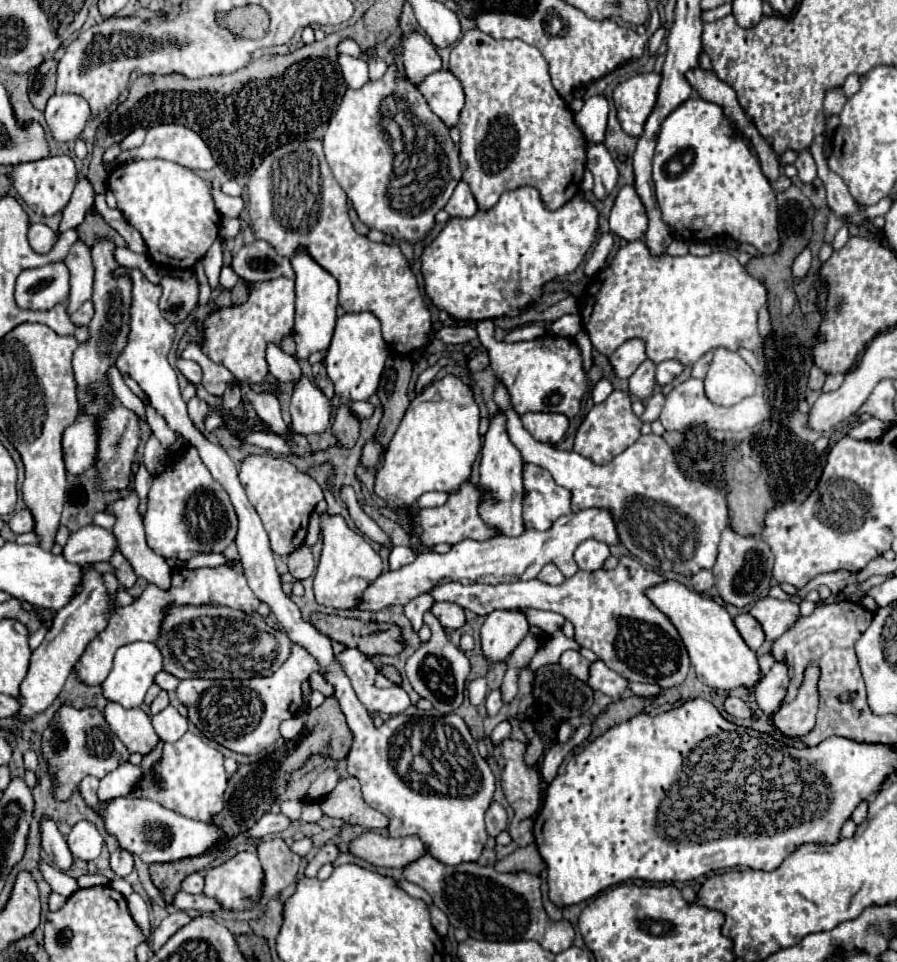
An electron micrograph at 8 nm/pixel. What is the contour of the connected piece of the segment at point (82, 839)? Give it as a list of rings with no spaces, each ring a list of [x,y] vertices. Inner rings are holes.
[[[82,820],[78,822],[70,834],[68,834],[68,848],[72,852],[74,858],[78,860],[84,860],[84,862],[90,862],[90,860],[96,860],[100,856],[100,850],[102,850],[102,836],[100,832],[96,830],[94,824]]]

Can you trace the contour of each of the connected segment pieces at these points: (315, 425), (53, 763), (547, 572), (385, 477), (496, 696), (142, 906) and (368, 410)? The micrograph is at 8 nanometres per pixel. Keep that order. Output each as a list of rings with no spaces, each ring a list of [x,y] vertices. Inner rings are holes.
[[[308,376],[294,384],[294,396],[290,402],[290,416],[292,416],[292,432],[298,434],[322,434],[328,428],[332,412],[332,400],[326,398],[320,388],[316,388]]]
[[[62,706],[56,712],[54,724],[44,732],[42,754],[54,776],[54,796],[58,800],[70,798],[70,786],[78,786],[84,776],[96,774],[96,778],[104,778],[108,772],[116,770],[120,764],[128,762],[130,758],[126,746],[118,740],[118,736],[110,732],[102,712],[98,712],[96,708],[76,710],[72,706]],[[54,732],[62,732],[66,744],[54,746]]]
[[[546,564],[546,566],[542,568],[542,572],[538,574],[538,578],[540,578],[542,582],[546,582],[546,584],[562,584],[562,582],[564,582],[562,572],[560,572],[554,564]]]
[[[446,376],[416,396],[394,438],[390,440],[382,464],[376,470],[374,494],[386,500],[388,508],[410,508],[426,492],[458,492],[460,484],[472,474],[472,464],[480,454],[482,440],[478,436],[480,412],[472,390],[456,376]]]
[[[490,690],[490,694],[486,696],[486,708],[488,708],[488,716],[496,716],[498,710],[502,708],[504,700],[502,700],[502,692],[500,690]]]
[[[136,892],[130,894],[126,900],[128,900],[128,910],[130,910],[130,916],[134,918],[134,922],[142,928],[142,932],[146,936],[150,936],[150,920],[148,920],[148,906],[146,906],[146,902]]]
[[[348,402],[350,414],[356,416],[358,420],[366,420],[374,414],[374,406],[370,402]]]

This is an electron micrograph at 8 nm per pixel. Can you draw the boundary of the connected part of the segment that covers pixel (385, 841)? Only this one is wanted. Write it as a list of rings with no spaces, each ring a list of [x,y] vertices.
[[[364,832],[348,844],[348,852],[372,866],[380,868],[404,868],[426,854],[424,844],[416,836],[390,838],[376,832]]]

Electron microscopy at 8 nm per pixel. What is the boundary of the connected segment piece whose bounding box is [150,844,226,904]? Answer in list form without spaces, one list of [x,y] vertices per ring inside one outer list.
[[[226,844],[222,848],[214,848],[214,852],[206,852],[206,856],[192,856],[190,860],[176,860],[176,862],[164,862],[164,864],[152,864],[150,866],[150,878],[156,884],[158,890],[162,890],[166,904],[172,902],[174,894],[180,890],[180,882],[192,874],[200,872],[210,866],[210,862],[226,850]]]

